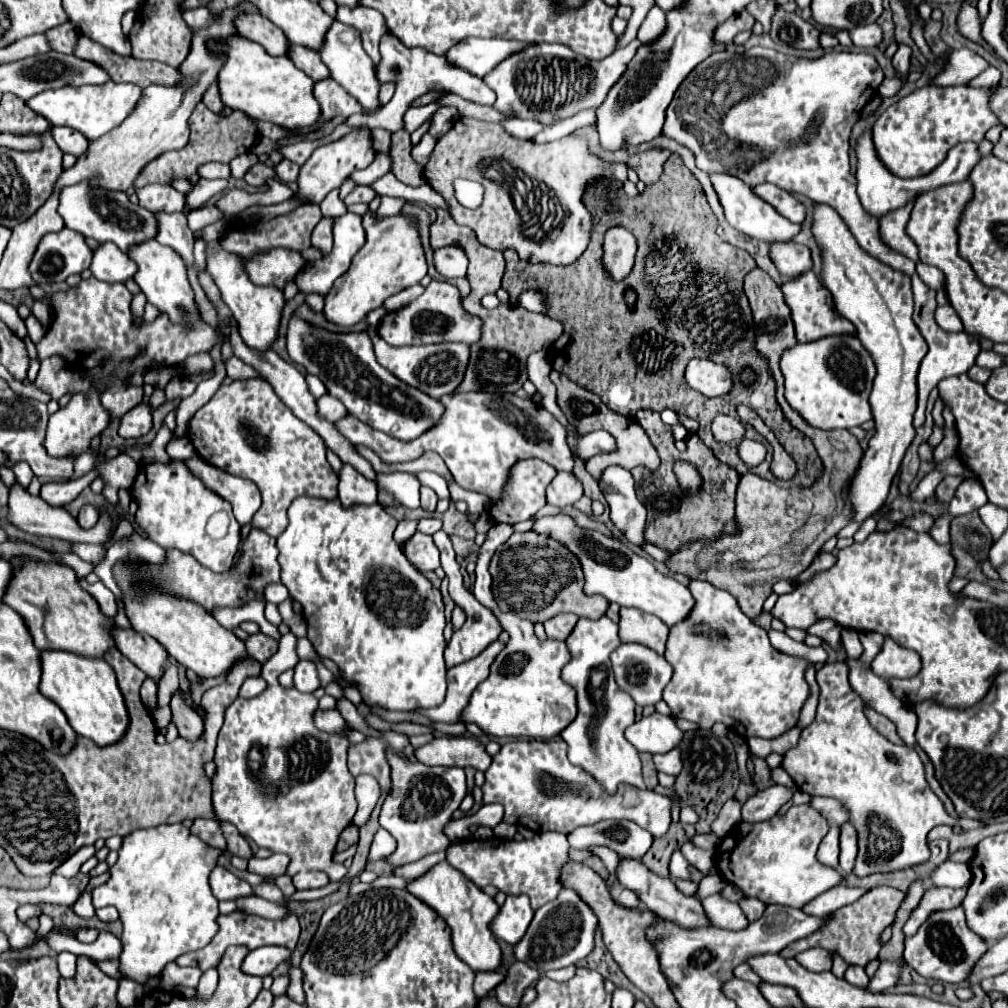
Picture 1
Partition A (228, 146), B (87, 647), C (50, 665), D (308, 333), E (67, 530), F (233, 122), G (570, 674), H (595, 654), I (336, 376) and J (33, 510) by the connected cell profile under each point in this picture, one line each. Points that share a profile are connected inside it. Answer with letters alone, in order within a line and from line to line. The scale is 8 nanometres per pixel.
A F
B
C
D I
E J
G H

